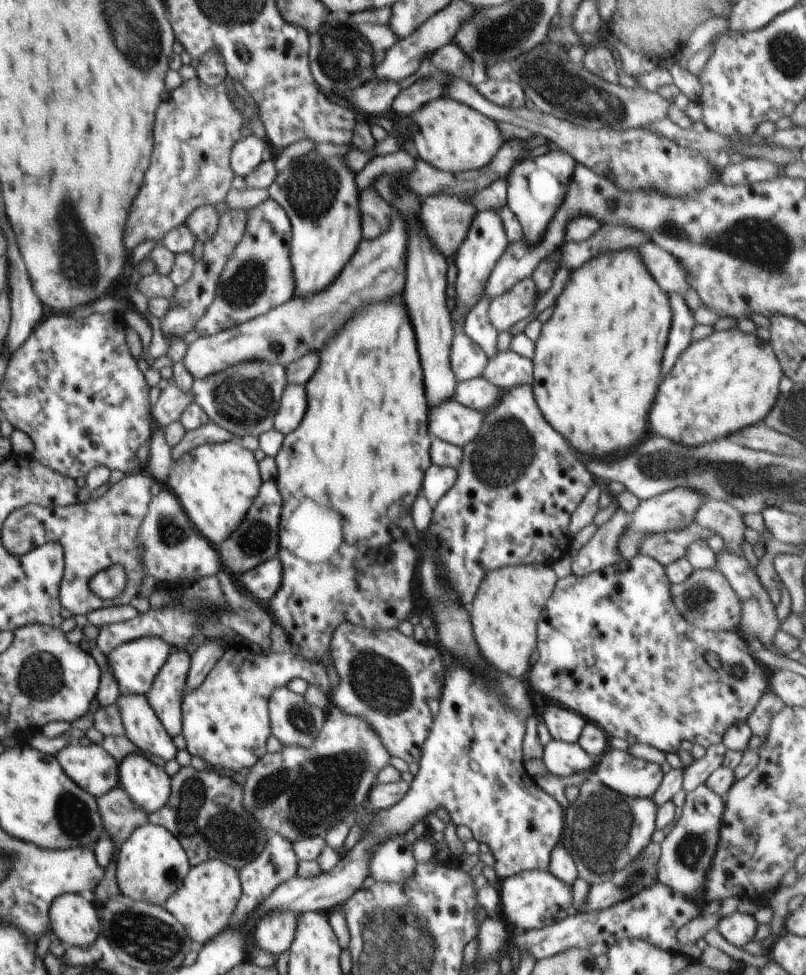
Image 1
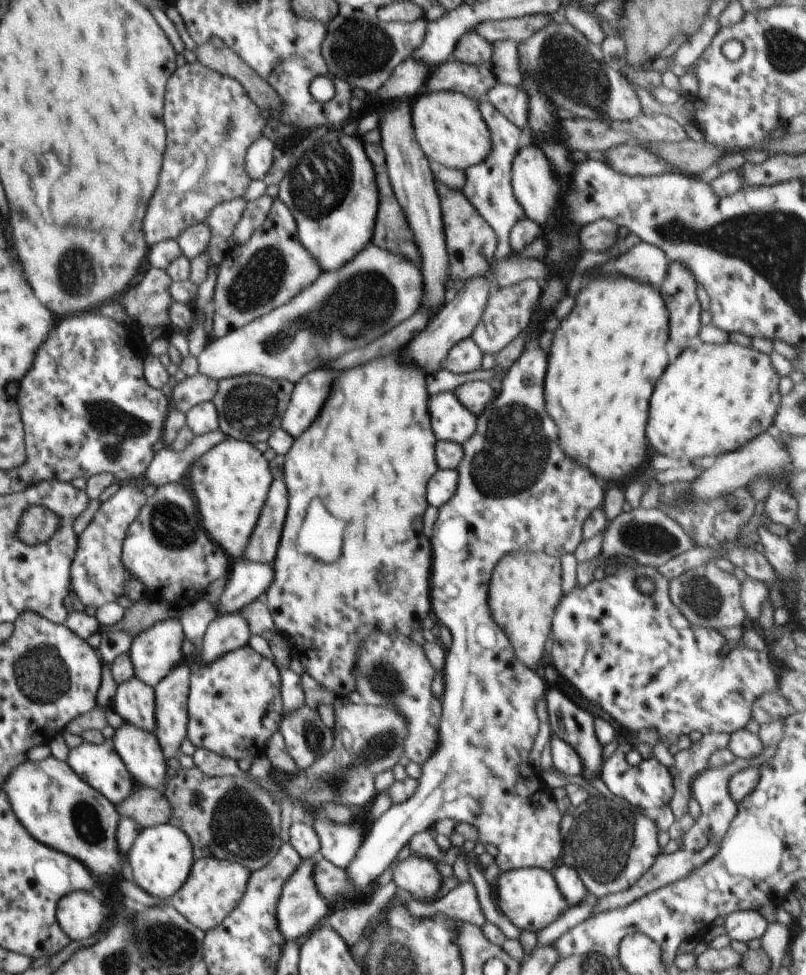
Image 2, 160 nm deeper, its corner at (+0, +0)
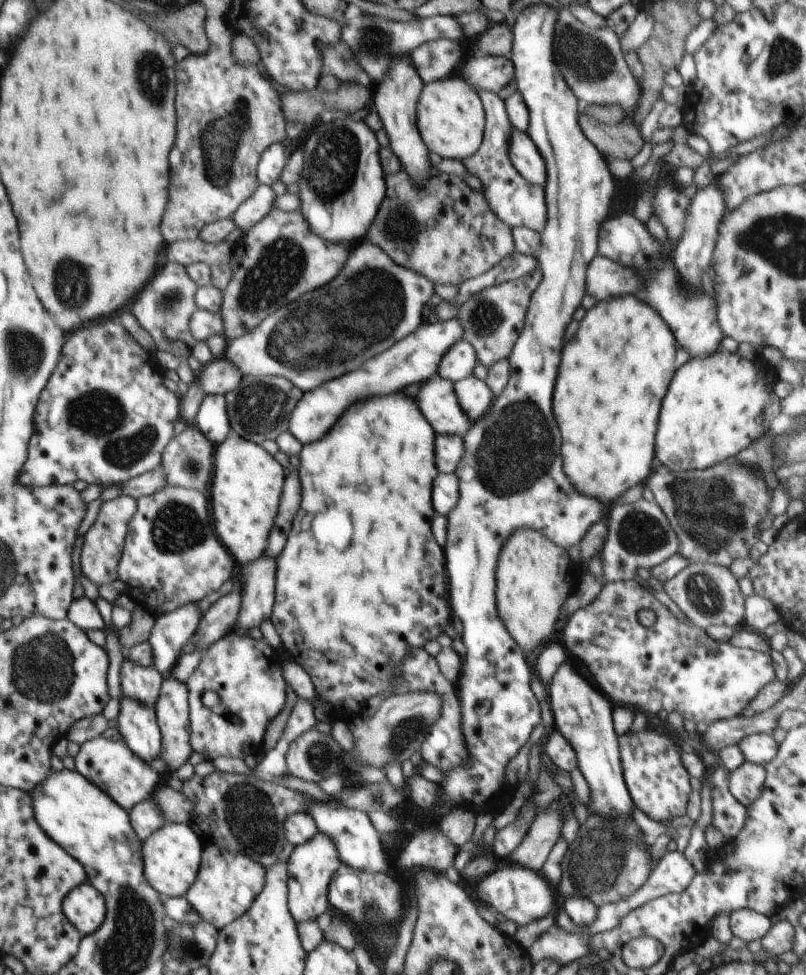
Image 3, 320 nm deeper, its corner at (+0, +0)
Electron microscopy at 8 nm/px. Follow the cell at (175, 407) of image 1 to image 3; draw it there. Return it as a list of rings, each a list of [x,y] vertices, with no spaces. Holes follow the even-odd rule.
[[[224,357],[208,362],[196,375],[206,395],[225,395],[237,389],[244,377],[243,372]]]

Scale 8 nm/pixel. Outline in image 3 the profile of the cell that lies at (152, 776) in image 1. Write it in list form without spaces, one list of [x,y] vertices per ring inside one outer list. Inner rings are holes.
[[[122,696],[119,702],[120,710],[117,720],[119,722],[119,730],[126,744],[140,758],[150,763],[161,753],[161,730],[157,721],[155,704],[147,705],[127,696]]]

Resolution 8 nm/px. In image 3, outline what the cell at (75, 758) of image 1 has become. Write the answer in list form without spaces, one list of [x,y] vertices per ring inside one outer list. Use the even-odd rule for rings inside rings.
[[[103,735],[86,741],[80,746],[75,757],[75,770],[86,780],[93,782],[102,792],[110,795],[124,810],[130,810],[139,802],[152,795],[160,780],[158,771],[144,759],[140,758],[121,740],[109,740]]]

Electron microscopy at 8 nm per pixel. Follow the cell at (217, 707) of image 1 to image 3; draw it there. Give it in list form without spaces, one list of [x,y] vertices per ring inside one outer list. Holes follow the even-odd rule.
[[[230,632],[227,635],[224,635],[220,640],[214,642],[213,645],[210,645],[208,649],[205,650],[206,654],[201,658],[201,661],[198,663],[196,670],[190,675],[190,678],[187,680],[187,689],[188,689],[188,702],[189,702],[189,719],[190,719],[190,744],[194,751],[203,754],[206,759],[210,761],[213,758],[218,758],[218,756],[227,756],[232,758],[242,758],[245,760],[248,755],[257,755],[262,752],[264,734],[266,734],[266,728],[272,721],[275,716],[280,714],[284,704],[286,704],[286,685],[287,682],[283,677],[283,662],[284,659],[279,658],[277,651],[273,649],[268,643],[266,644],[264,639],[252,639],[247,634],[240,634]],[[208,690],[216,692],[218,698],[220,699],[219,705],[214,708],[207,708],[202,703],[202,695]]]

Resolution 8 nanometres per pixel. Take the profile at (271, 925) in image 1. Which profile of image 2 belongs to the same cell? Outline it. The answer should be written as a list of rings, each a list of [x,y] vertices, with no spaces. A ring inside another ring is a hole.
[[[312,857],[301,859],[300,864],[292,873],[292,876],[283,884],[281,895],[277,906],[277,921],[280,933],[285,942],[296,941],[300,936],[306,934],[322,918],[328,914],[328,901],[319,893],[314,880],[315,860]]]

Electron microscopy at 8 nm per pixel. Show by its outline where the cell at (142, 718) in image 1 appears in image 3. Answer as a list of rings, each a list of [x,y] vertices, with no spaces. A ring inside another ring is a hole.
[[[126,659],[121,664],[121,689],[127,696],[147,705],[158,700],[161,684],[165,676],[156,667],[145,667]]]

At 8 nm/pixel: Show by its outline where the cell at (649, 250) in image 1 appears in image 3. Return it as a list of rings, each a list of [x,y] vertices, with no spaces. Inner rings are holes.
[[[596,256],[588,266],[586,292],[596,300],[606,300],[612,296],[624,296],[638,292],[640,278],[630,268],[624,268],[604,256]]]

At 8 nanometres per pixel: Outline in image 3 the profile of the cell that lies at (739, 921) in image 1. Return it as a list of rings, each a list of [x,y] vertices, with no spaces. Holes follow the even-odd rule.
[[[738,909],[731,913],[731,931],[748,943],[751,940],[760,940],[770,930],[772,922],[767,916],[752,909]]]

